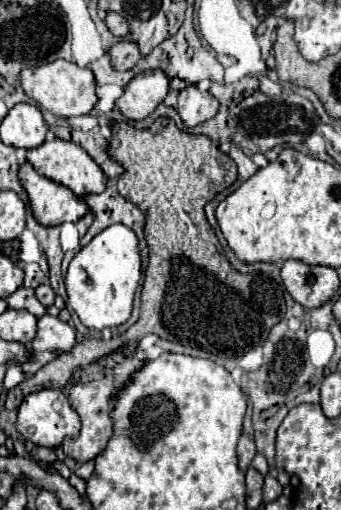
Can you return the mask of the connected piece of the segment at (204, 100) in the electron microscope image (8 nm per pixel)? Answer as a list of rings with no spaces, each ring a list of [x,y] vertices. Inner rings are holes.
[[[189,86],[179,92],[177,112],[189,128],[213,118],[217,114],[217,110],[219,110],[219,102],[211,94],[199,92],[197,86]]]

